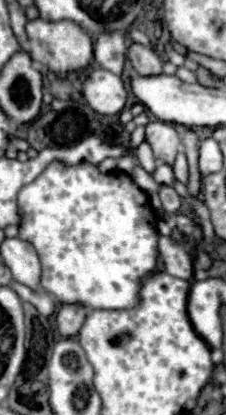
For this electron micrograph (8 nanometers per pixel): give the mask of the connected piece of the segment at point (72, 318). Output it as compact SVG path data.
M62 305L58 315L56 315L56 327L62 337L74 337L78 335L80 327L84 325L86 319L86 309L76 307L76 305Z

